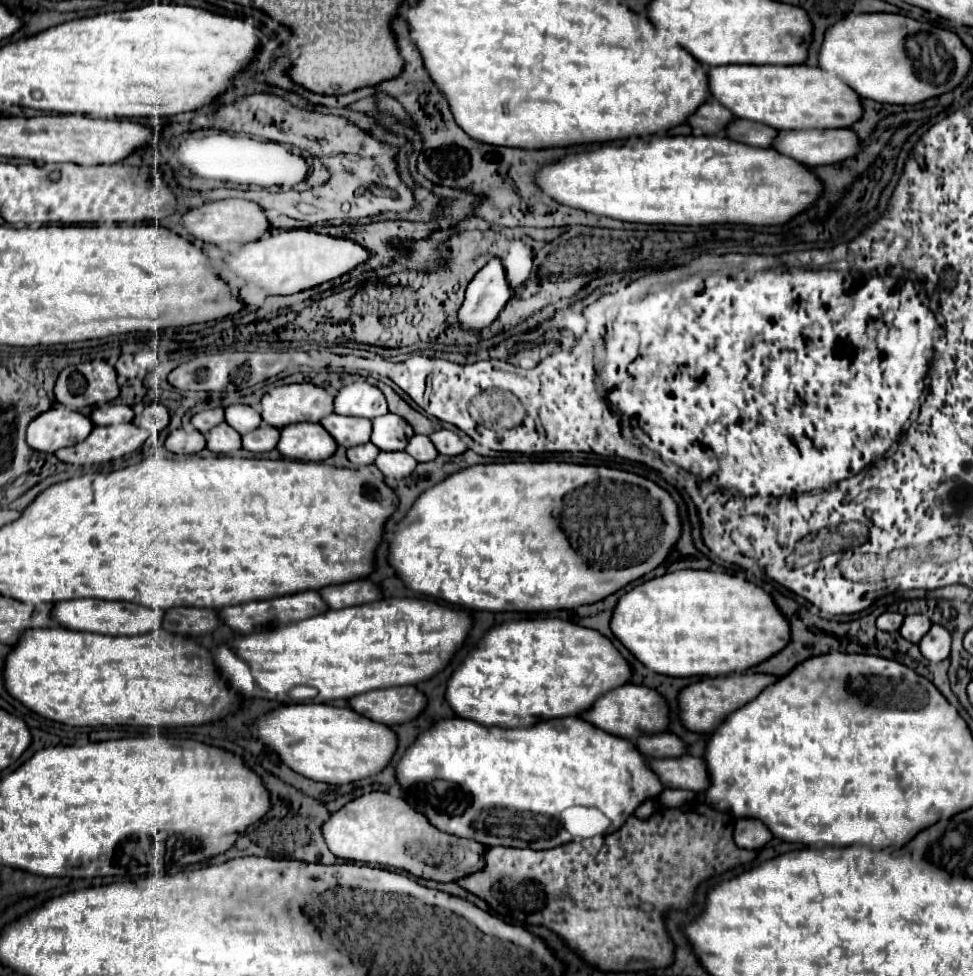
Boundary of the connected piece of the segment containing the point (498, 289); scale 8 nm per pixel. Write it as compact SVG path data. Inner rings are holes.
M491 259L469 283L465 301L457 313L461 329L483 331L489 327L509 299L505 269L499 259Z

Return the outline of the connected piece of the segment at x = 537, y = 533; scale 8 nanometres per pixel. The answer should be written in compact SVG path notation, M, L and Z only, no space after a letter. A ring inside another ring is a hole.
M529 461L473 465L453 473L421 493L407 517L401 519L395 529L389 561L413 591L467 609L539 613L573 609L589 605L589 601L597 603L657 569L681 535L675 499L647 477L629 477L629 481L641 481L661 501L665 537L661 537L657 553L645 565L609 569L609 573L593 569L593 593L589 593L589 567L577 557L577 551L565 541L565 533L553 521L563 497L601 477L605 467L609 466Z

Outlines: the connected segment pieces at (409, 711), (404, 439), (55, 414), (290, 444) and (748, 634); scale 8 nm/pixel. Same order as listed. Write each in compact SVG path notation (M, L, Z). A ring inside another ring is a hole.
M405 685L361 693L349 703L357 713L373 721L381 721L385 725L401 725L421 715L427 705L427 697L417 687Z
M387 413L383 417L373 419L371 443L381 451L405 451L409 439L413 437L411 425L399 415Z
M55 405L53 409L41 413L41 417L29 423L27 443L35 451L55 453L63 447L85 441L91 431L93 423L89 417L77 411L69 411L63 405Z
M309 423L289 425L289 429L283 429L277 449L287 459L323 461L335 453L337 443L333 441L333 437L329 437L329 433L325 433L319 423Z
M675 571L655 577L627 591L611 619L615 637L649 669L671 677L727 677L777 655L789 643L789 621L775 605L771 593L755 583L717 571Z

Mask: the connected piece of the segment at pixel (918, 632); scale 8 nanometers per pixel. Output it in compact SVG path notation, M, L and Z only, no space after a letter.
M907 615L899 633L913 643L919 643L921 637L931 629L931 621L927 615Z

